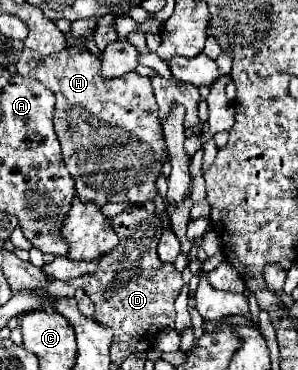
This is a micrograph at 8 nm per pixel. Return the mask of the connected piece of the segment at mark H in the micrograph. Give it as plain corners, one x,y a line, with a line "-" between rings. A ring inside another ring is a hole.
74,46
50,56
40,56
32,50
24,50
20,60
16,62
16,72
40,80
54,92
54,128
62,146
64,164
76,182
76,194
80,196
80,200
92,200
104,206
122,200
144,204
146,200
154,198
154,182
160,174
162,160
166,158
166,144
162,142
162,126
158,124
158,104
154,90
146,76
128,72
118,78
102,78
98,56

